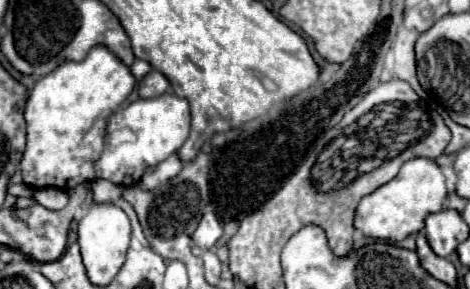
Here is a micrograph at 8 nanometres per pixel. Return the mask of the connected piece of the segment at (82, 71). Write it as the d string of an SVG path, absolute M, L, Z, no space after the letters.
M97 44L91 48L91 52L81 62L67 60L57 70L53 70L49 76L43 76L35 88L29 92L27 108L25 108L25 120L27 120L27 148L21 158L21 174L23 182L37 190L37 188L61 188L61 190L73 190L79 184L95 180L95 168L93 162L103 152L103 138L107 134L107 116L117 110L119 104L127 100L135 86L135 76L131 74L131 68L121 62L109 48L103 44Z

